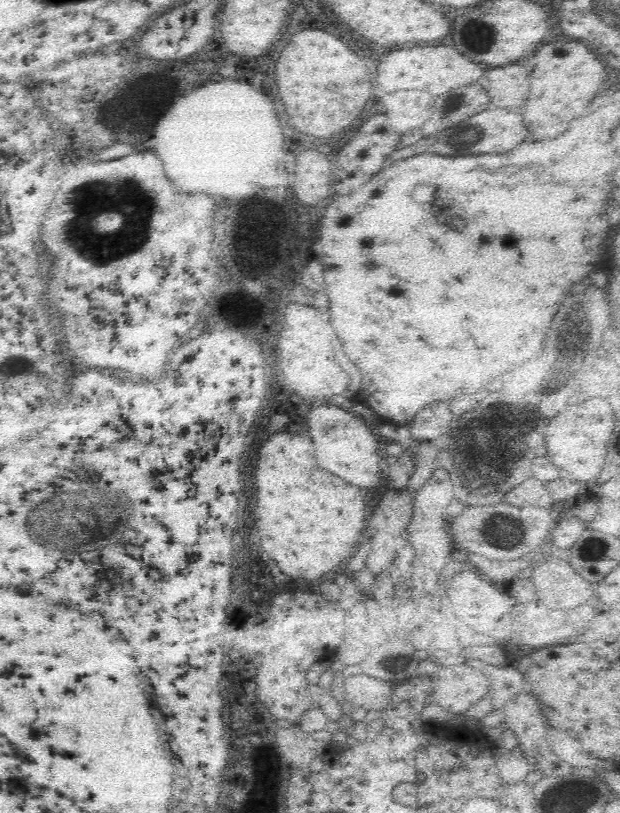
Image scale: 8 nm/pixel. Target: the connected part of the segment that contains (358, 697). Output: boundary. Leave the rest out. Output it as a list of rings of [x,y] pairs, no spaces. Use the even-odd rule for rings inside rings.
[[[370,675],[345,677],[344,708],[359,719],[381,714],[393,697],[393,683]]]

